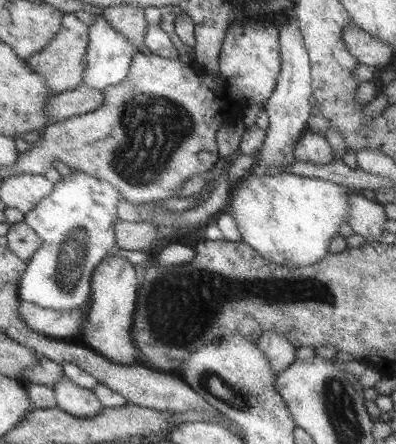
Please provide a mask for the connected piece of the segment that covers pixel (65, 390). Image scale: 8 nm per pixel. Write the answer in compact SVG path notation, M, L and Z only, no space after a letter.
M60 376L53 389L57 408L71 416L93 418L104 409L92 390L75 384L69 377Z

